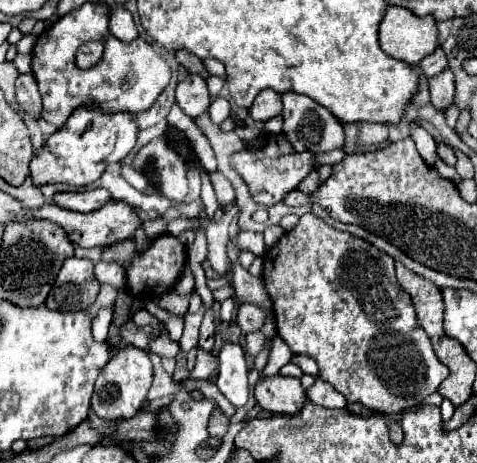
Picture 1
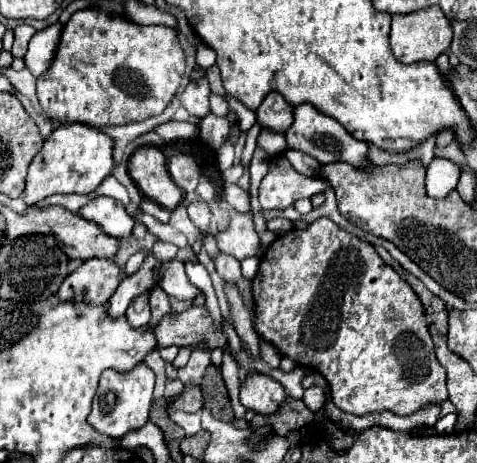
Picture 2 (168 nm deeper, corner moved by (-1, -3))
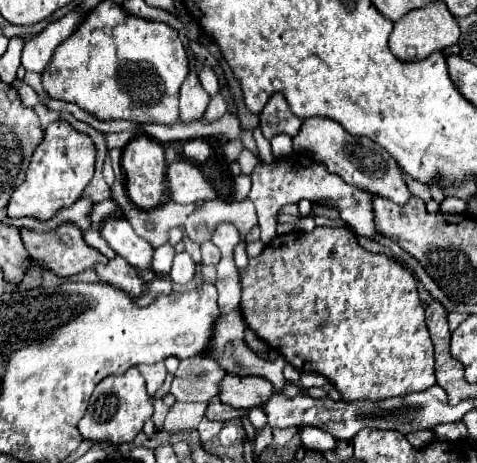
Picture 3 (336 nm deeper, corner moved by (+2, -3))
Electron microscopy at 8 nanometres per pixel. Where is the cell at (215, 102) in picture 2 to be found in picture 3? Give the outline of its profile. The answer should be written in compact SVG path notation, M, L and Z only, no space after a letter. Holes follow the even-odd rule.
M195 64L195 68L197 68L199 80L201 80L203 88L209 92L209 96L215 96L215 94L219 94L219 82L217 82L217 76L215 76L215 72L213 72L211 68L207 68L207 66L201 66L201 64Z

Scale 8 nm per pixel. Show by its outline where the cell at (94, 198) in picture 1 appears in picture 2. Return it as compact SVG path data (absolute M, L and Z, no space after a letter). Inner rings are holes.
M94 198L92 202L88 202L82 210L80 216L98 224L102 228L104 234L124 240L132 236L132 228L134 228L134 220L126 214L124 206L112 198Z

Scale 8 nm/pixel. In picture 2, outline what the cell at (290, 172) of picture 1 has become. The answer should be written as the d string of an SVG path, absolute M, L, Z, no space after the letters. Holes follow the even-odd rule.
M276 156L270 162L270 172L260 184L258 200L264 210L284 210L298 198L312 198L326 192L328 184L320 176L298 174L284 156Z

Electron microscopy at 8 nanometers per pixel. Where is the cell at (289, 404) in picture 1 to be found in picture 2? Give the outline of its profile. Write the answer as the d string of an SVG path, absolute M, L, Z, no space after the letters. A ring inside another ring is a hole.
M252 372L240 386L240 404L258 414L272 414L286 400L284 388L270 376Z

